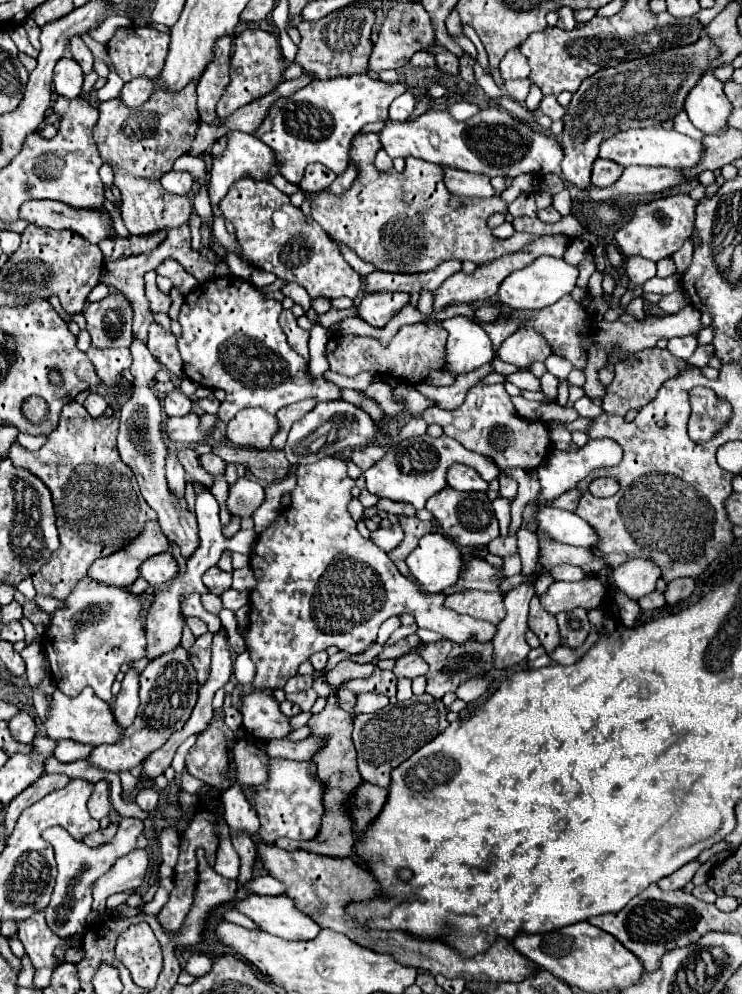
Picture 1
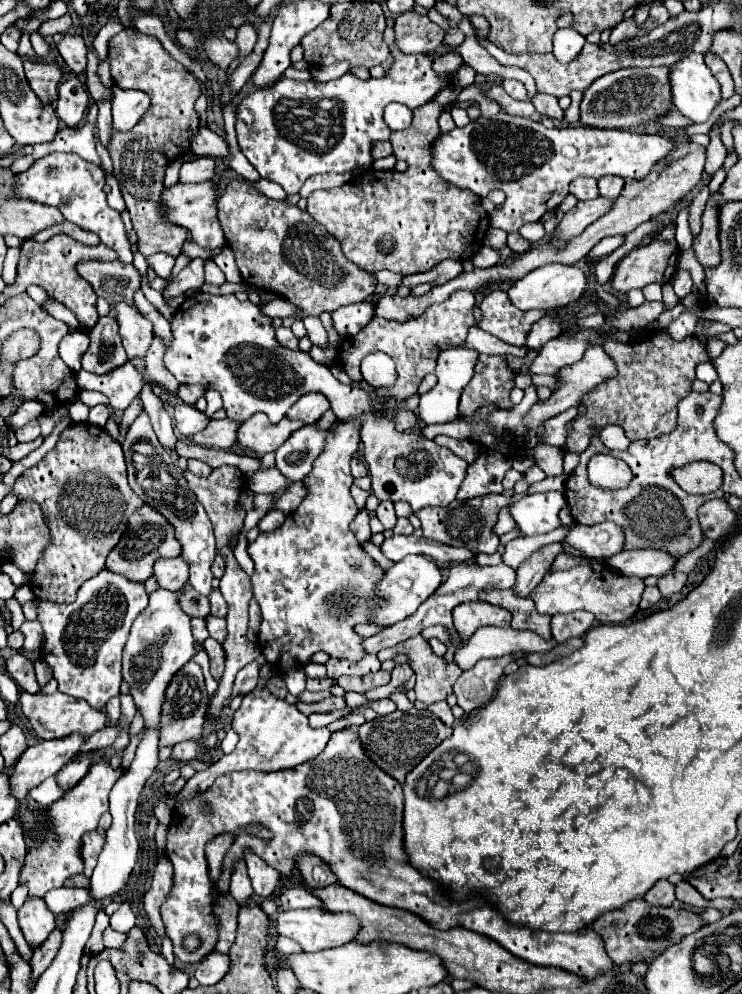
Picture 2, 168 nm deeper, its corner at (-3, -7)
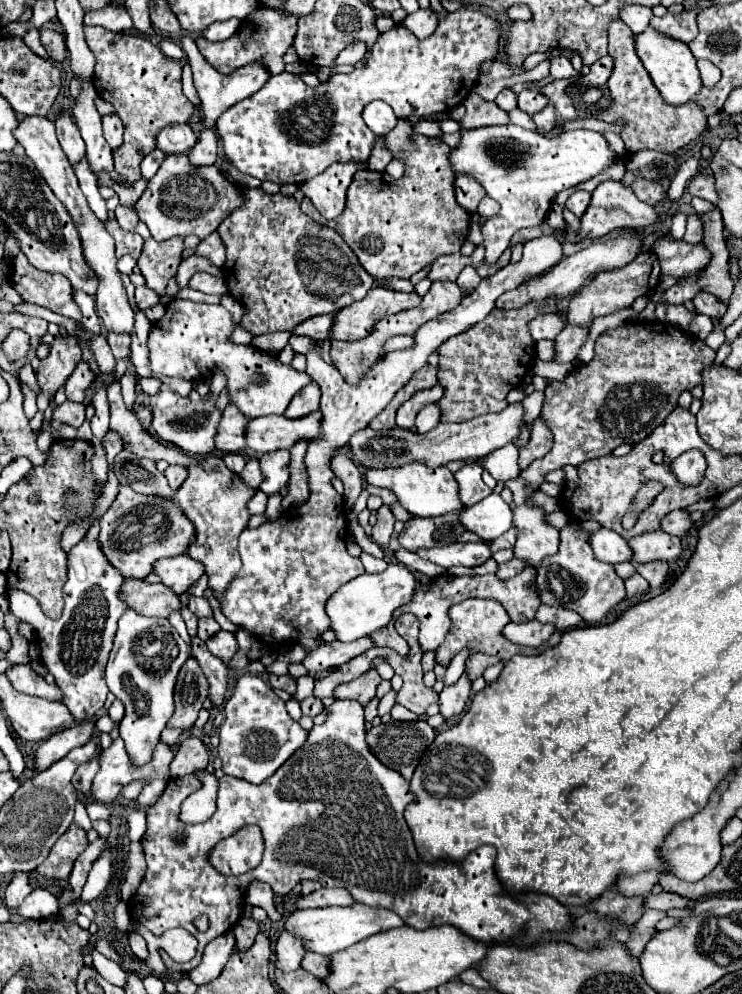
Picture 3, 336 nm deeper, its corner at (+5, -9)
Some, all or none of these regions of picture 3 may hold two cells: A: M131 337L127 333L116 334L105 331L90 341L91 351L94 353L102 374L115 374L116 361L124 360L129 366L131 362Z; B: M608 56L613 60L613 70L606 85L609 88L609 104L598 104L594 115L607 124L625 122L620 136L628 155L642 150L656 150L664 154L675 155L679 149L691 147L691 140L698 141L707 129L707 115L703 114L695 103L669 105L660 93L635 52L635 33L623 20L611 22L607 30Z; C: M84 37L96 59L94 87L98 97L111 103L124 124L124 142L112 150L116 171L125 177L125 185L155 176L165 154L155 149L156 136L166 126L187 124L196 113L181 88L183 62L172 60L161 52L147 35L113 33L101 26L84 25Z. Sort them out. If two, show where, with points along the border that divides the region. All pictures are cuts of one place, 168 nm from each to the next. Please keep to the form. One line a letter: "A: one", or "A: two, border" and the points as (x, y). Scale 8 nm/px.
A: two, border (105, 332), (109, 349), (116, 360)
B: one
C: two, border (156, 149), (153, 149), (141, 160), (139, 164), (140, 177)

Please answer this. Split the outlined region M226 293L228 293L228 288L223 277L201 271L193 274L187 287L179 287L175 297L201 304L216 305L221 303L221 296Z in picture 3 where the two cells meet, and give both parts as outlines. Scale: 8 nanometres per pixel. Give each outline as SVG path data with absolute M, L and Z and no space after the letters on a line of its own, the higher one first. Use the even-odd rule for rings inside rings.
M196 272L189 280L189 286L193 290L204 292L204 294L226 294L228 288L223 277L213 276L207 272Z
M187 285L187 287L185 286L184 288L180 288L178 289L178 292L176 294L176 298L177 299L189 299L192 300L192 302L197 302L197 303L201 303L201 304L212 304L212 305L216 305L221 303L221 294L204 294L204 292L199 292L198 290L193 290L189 285Z

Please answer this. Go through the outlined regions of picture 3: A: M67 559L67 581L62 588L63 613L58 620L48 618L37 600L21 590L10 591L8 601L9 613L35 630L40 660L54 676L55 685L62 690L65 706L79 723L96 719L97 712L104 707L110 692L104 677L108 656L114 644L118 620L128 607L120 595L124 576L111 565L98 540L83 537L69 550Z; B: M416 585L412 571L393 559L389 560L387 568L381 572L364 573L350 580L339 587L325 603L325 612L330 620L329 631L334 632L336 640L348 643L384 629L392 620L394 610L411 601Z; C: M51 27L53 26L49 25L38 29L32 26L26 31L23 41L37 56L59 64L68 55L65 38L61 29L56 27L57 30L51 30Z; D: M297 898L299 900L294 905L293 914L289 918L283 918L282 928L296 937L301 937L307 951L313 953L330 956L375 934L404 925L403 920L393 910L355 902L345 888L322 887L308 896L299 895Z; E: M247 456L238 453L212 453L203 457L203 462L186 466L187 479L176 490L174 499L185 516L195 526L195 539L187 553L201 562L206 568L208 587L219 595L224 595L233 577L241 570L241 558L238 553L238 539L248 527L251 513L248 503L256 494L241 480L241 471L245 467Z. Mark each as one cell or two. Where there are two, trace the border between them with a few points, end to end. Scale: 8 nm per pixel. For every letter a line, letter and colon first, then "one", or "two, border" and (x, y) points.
A: one
B: one
C: two, border (40, 29), (39, 41), (50, 58)
D: two, border (354, 902), (348, 905), (294, 908)
E: two, border (221, 454), (222, 461), (234, 473), (239, 475)

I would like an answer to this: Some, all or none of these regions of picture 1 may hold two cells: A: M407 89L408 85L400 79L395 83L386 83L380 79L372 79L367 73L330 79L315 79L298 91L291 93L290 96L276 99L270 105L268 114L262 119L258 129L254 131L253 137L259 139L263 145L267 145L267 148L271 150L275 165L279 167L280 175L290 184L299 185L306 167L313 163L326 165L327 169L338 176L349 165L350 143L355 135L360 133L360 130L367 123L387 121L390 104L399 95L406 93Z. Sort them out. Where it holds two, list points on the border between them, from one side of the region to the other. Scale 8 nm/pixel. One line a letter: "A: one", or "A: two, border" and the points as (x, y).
A: one

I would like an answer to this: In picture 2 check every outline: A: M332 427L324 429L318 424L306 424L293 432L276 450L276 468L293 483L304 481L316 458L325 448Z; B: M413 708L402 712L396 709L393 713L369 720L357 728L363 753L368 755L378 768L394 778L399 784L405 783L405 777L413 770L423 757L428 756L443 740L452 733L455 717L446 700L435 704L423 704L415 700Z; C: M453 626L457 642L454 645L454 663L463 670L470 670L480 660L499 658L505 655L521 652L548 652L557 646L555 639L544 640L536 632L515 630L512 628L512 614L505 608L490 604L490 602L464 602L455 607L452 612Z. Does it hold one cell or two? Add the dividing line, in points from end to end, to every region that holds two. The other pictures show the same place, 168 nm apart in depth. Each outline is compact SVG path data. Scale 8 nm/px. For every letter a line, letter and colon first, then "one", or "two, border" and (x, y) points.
A: one
B: two, border (413, 707), (432, 711), (446, 725), (451, 727)
C: two, border (511, 625), (482, 625), (467, 638), (462, 638), (457, 631)

